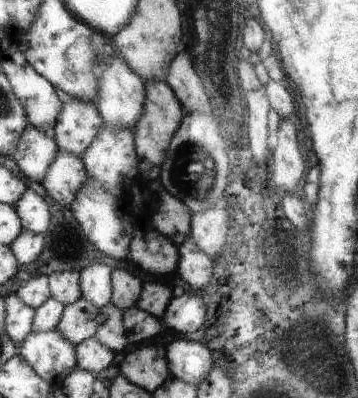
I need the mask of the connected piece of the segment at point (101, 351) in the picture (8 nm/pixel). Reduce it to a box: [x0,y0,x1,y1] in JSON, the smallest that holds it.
[76,336,115,375]

